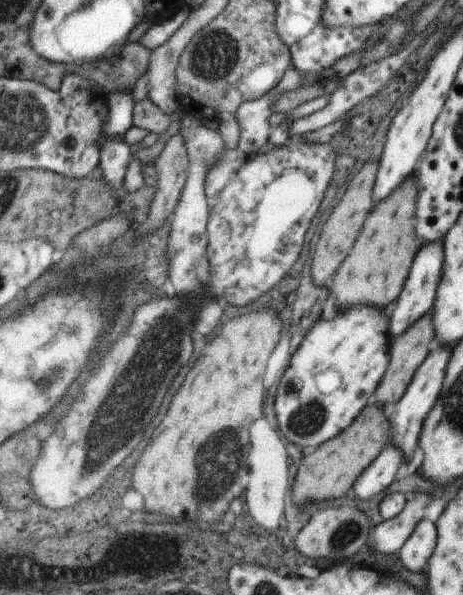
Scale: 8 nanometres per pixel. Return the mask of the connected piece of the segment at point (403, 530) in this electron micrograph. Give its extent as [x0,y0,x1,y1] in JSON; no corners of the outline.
[369,491,434,554]

